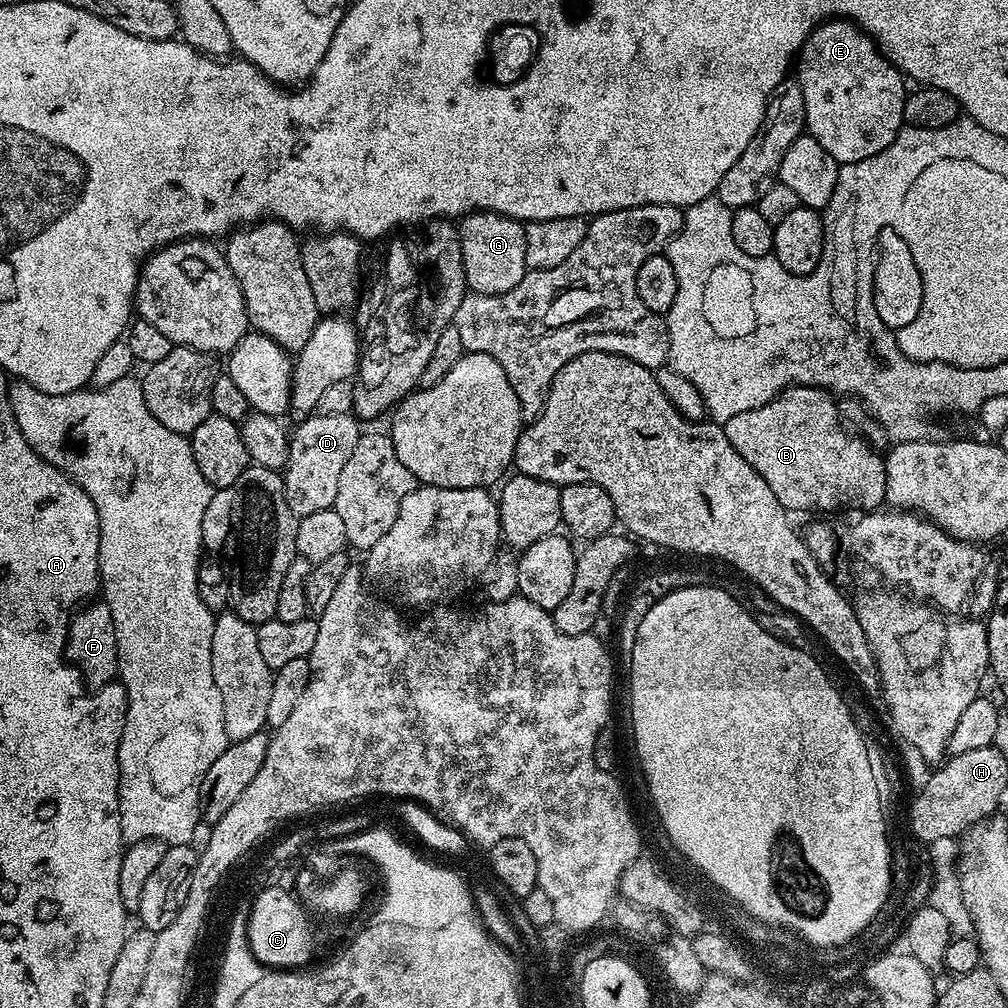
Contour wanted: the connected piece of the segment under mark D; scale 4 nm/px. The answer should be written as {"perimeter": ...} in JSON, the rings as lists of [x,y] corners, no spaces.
{"perimeter":[[[316,412],[311,416],[305,416],[299,421],[300,424],[290,432],[288,442],[288,461],[282,470],[284,478],[284,497],[286,506],[297,518],[306,514],[318,514],[318,510],[326,510],[335,505],[338,498],[338,482],[342,475],[342,469],[354,454],[354,446],[358,446],[358,438],[362,435],[362,424],[352,412],[346,414],[322,414]]]}

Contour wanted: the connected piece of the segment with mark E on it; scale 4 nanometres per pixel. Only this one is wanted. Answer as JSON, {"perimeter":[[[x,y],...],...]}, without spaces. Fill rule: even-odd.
{"perimeter":[[[833,18],[818,25],[800,48],[794,64],[794,76],[802,86],[802,102],[806,102],[804,123],[807,135],[814,137],[822,150],[833,156],[839,165],[862,162],[862,158],[870,158],[886,150],[900,129],[905,127],[905,77],[882,55],[876,41],[867,32],[863,32],[859,24],[843,18]]]}

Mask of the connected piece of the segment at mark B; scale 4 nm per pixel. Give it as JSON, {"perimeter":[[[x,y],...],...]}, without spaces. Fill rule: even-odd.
{"perimeter":[[[794,384],[770,402],[723,421],[730,446],[762,474],[762,482],[774,490],[774,498],[778,498],[789,513],[863,514],[879,509],[886,501],[884,456],[864,437],[844,437],[838,432],[834,418],[840,415],[840,408],[836,400],[825,388]],[[824,436],[840,444],[840,454],[824,454]]]}

